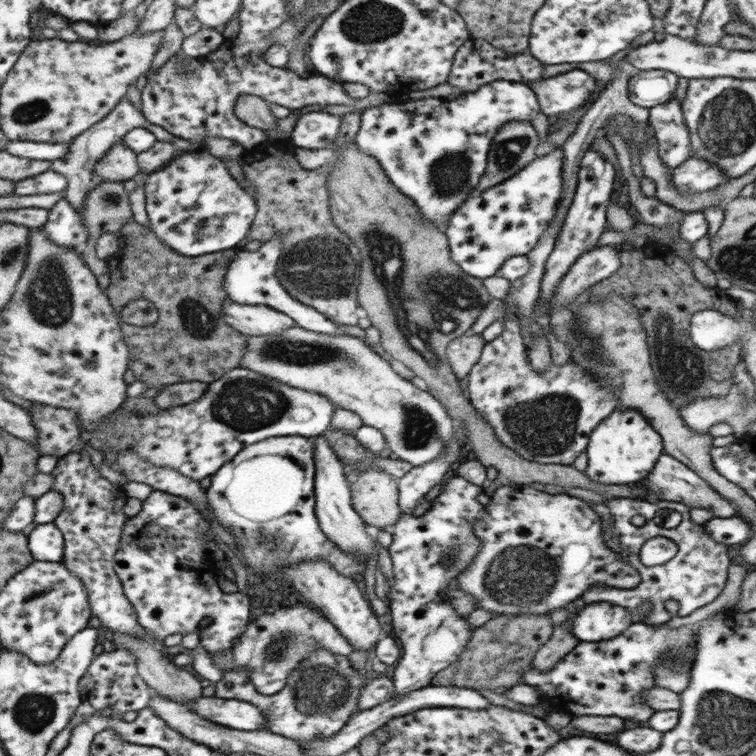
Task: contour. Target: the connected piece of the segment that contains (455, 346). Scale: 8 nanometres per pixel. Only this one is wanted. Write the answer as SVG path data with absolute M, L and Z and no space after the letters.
M467 333L448 343L446 356L457 379L462 379L471 372L482 356L485 341L481 334Z

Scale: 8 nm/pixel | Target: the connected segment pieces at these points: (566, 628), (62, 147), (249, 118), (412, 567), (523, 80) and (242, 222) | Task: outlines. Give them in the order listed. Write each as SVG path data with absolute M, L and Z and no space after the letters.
M570 623L554 627L551 638L536 652L532 667L540 672L547 672L579 643L572 634Z
M9 140L5 152L13 156L28 160L54 161L59 160L67 152L70 142L50 144L45 142L32 142L32 140Z
M240 95L234 106L235 116L247 126L261 131L276 130L277 118L270 111L270 103L258 96Z
M450 477L441 493L432 500L430 508L421 516L402 514L396 524L389 528L392 543L389 546L392 563L394 564L395 584L391 588L388 606L392 615L392 624L398 642L401 643L402 656L392 674L394 697L404 696L415 690L430 686L437 672L447 669L460 658L464 648L470 641L474 629L469 628L466 617L458 617L454 610L443 600L447 588L452 588L453 579L469 566L480 548L480 540L472 532L472 523L484 512L484 505L478 502L478 495L483 492L478 486L462 477Z
M471 37L456 51L448 84L453 86L456 93L461 95L475 92L483 85L496 80L510 80L524 85L542 80L543 63L534 58L529 52L507 53L497 49L486 40Z
M179 152L164 169L144 175L145 209L150 230L167 249L179 255L193 257L209 255L237 247L249 233L257 213L251 192L238 185L222 160L208 152Z

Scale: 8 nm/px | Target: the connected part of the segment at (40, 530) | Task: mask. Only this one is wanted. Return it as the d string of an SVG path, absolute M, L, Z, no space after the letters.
M53 522L41 524L30 532L28 549L35 561L62 563L64 538Z

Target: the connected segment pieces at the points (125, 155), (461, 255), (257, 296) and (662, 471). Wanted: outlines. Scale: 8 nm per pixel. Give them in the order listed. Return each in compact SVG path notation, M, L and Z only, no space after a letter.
M118 140L114 145L93 169L93 174L103 181L119 183L130 178L138 179L141 173L137 166L137 154L130 151L130 148L124 147L122 140Z
M556 148L550 154L532 160L525 168L522 168L522 171L518 171L500 184L479 194L468 196L453 212L449 218L449 226L444 232L448 239L450 257L464 272L479 279L494 276L505 260L524 255L538 244L538 240L543 238L557 218L558 206L560 206L558 200L564 194L564 185L562 185L564 158L564 152Z
M283 234L274 235L272 239L263 242L258 250L250 252L240 252L234 256L234 260L228 266L227 274L224 274L224 291L228 293L228 298L238 304L262 304L268 308L274 308L278 312L283 312L296 321L297 326L306 328L310 332L318 334L328 334L328 336L338 336L345 334L335 322L328 320L321 312L315 308L297 301L286 289L276 276L276 264L282 254Z
M664 452L658 457L658 462L650 470L650 474L646 475L646 478L636 481L635 484L638 484L638 487L642 490L640 494L642 492L648 494L642 495L639 498L642 501L664 500L664 502L678 502L686 504L690 509L710 507L713 518L732 518L737 514L737 509L731 501L722 497L720 493L717 493L694 470L690 470L688 466L682 464L682 461L676 460L676 458Z

